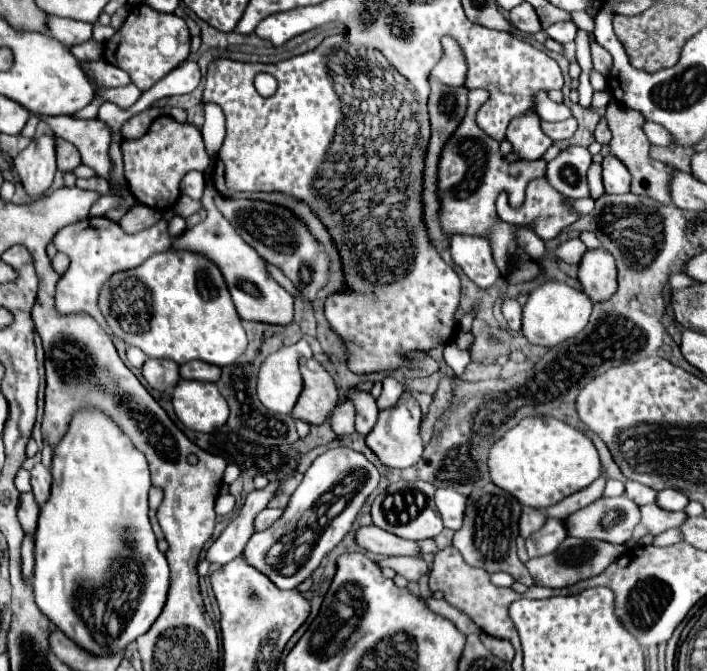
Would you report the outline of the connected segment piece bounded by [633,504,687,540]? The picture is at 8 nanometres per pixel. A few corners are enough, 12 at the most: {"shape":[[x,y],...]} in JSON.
{"shape":[[657,504],[641,506],[633,540],[679,528],[687,512],[667,512]]}

